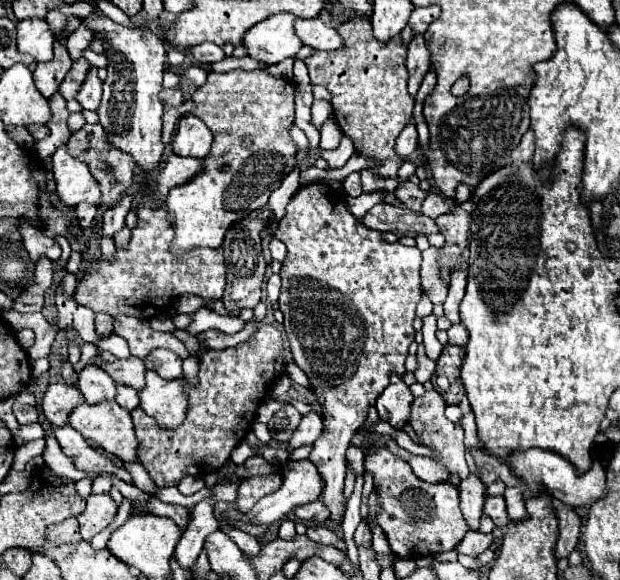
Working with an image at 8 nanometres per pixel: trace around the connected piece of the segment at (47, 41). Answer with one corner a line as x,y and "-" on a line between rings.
40,18
22,20
16,24
16,30
18,30
20,52
32,52
34,62
50,62
54,36
50,34
46,20
40,20

